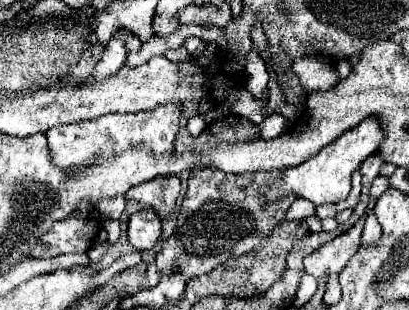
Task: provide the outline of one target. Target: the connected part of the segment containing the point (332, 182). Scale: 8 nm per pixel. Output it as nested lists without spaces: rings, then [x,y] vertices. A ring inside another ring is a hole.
[[[367,119],[367,121],[359,123],[357,127],[349,129],[347,133],[343,133],[335,143],[329,143],[327,149],[323,147],[323,151],[319,155],[307,159],[299,167],[291,167],[287,171],[283,171],[281,179],[271,183],[271,185],[265,185],[259,195],[265,197],[267,201],[279,201],[279,199],[285,199],[285,197],[293,195],[293,197],[303,197],[303,199],[307,199],[315,205],[343,201],[349,195],[351,173],[355,169],[359,169],[359,165],[369,155],[373,155],[377,151],[381,141],[383,141],[381,125],[377,123],[377,119]]]

